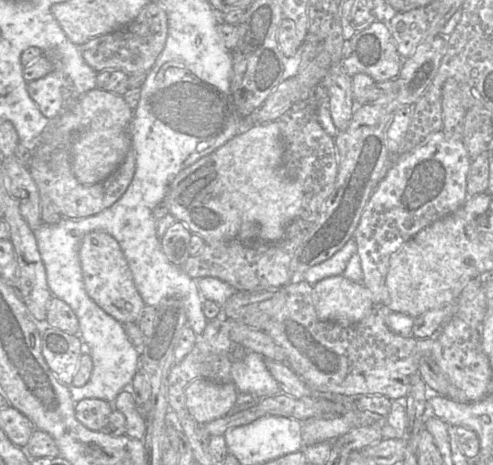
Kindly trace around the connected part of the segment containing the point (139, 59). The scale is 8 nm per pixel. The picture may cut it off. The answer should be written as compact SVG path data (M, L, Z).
M150 1L137 17L124 27L89 39L81 46L84 61L95 71L121 70L127 74L149 72L165 46L168 18L165 10Z

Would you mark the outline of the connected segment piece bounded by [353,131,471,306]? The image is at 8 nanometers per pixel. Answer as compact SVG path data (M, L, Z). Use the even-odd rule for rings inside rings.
M438 131L430 134L419 145L399 156L380 180L369 198L353 236L363 273L362 283L372 293L376 306L382 306L387 299L385 278L390 256L420 230L456 211L469 197L467 176L470 165L471 159L462 139L451 139L445 136L443 131Z

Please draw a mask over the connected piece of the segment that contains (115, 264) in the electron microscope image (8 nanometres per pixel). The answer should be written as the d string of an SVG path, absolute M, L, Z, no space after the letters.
M104 231L86 234L79 246L79 260L88 296L121 324L137 323L145 303L136 289L127 260L115 238Z

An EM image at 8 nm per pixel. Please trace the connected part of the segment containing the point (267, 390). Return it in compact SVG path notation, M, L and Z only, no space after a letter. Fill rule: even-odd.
M247 351L242 360L232 362L231 378L239 392L236 406L249 403L256 397L262 399L281 393L277 381L265 365L265 358L255 352Z

